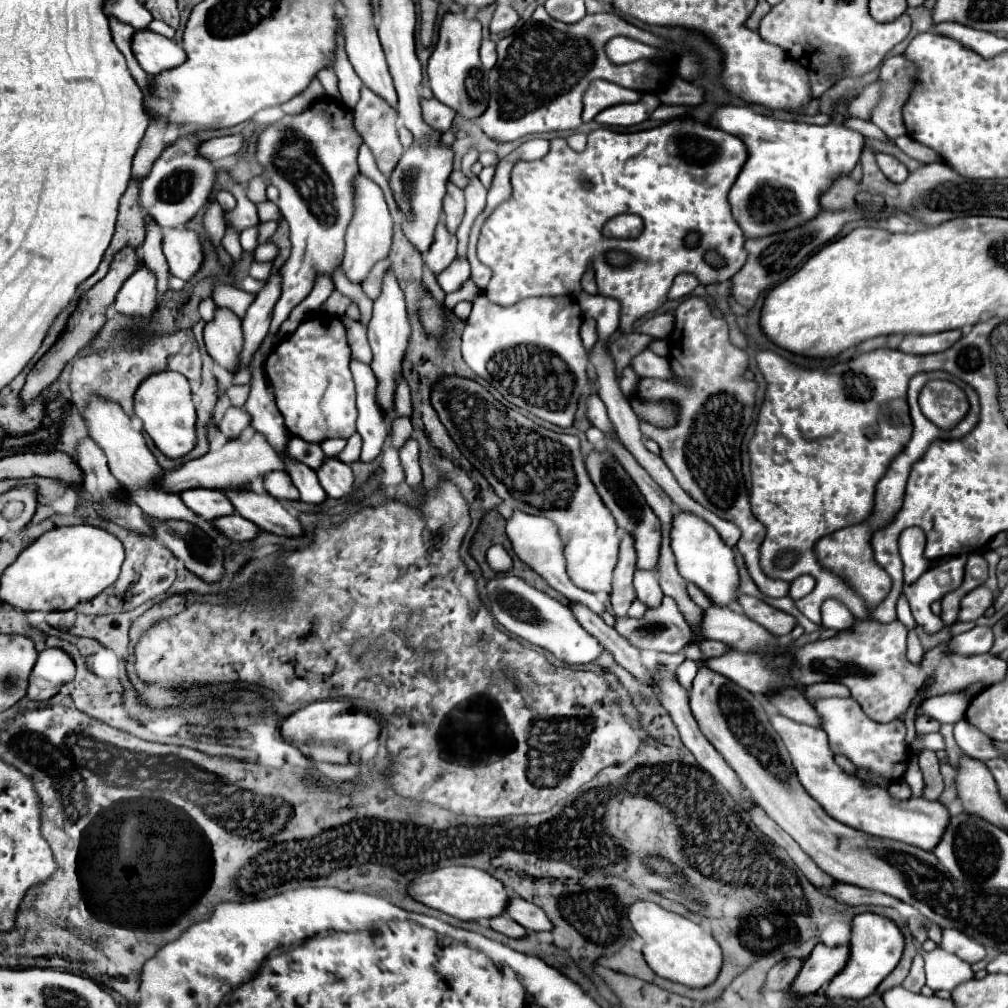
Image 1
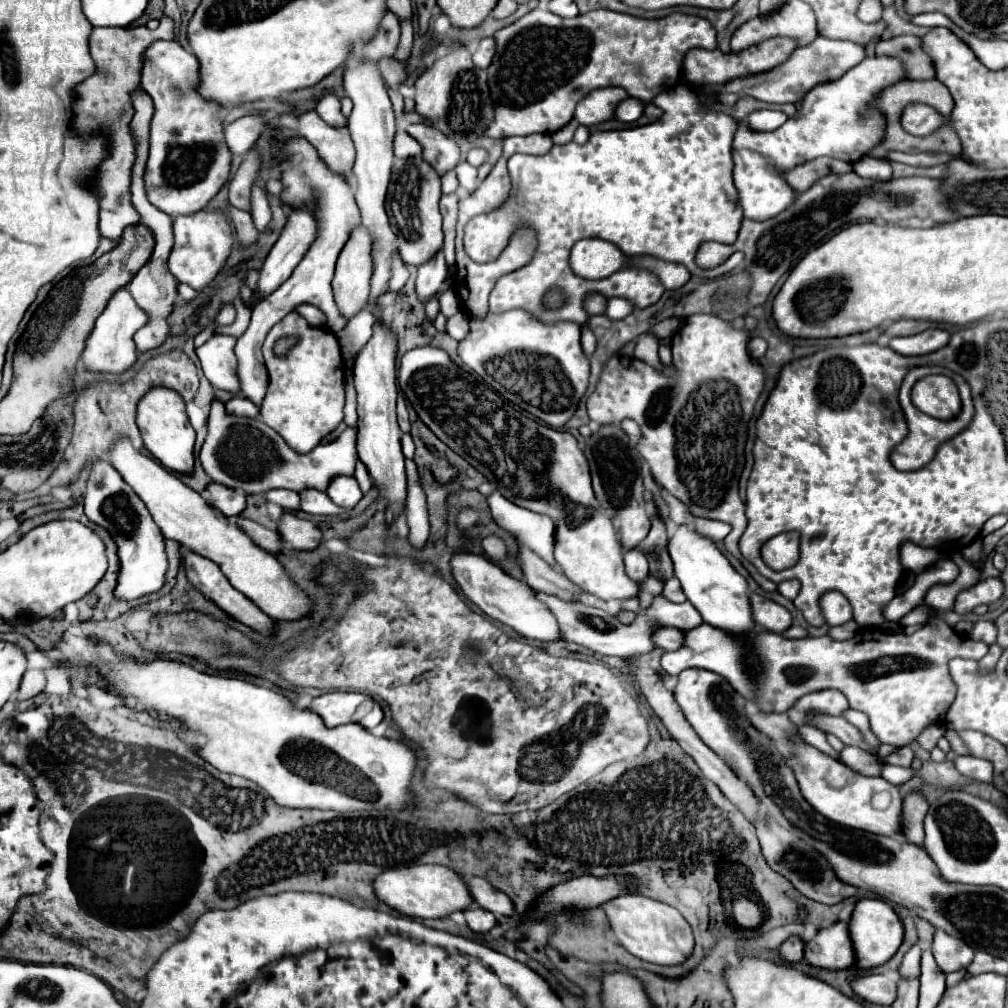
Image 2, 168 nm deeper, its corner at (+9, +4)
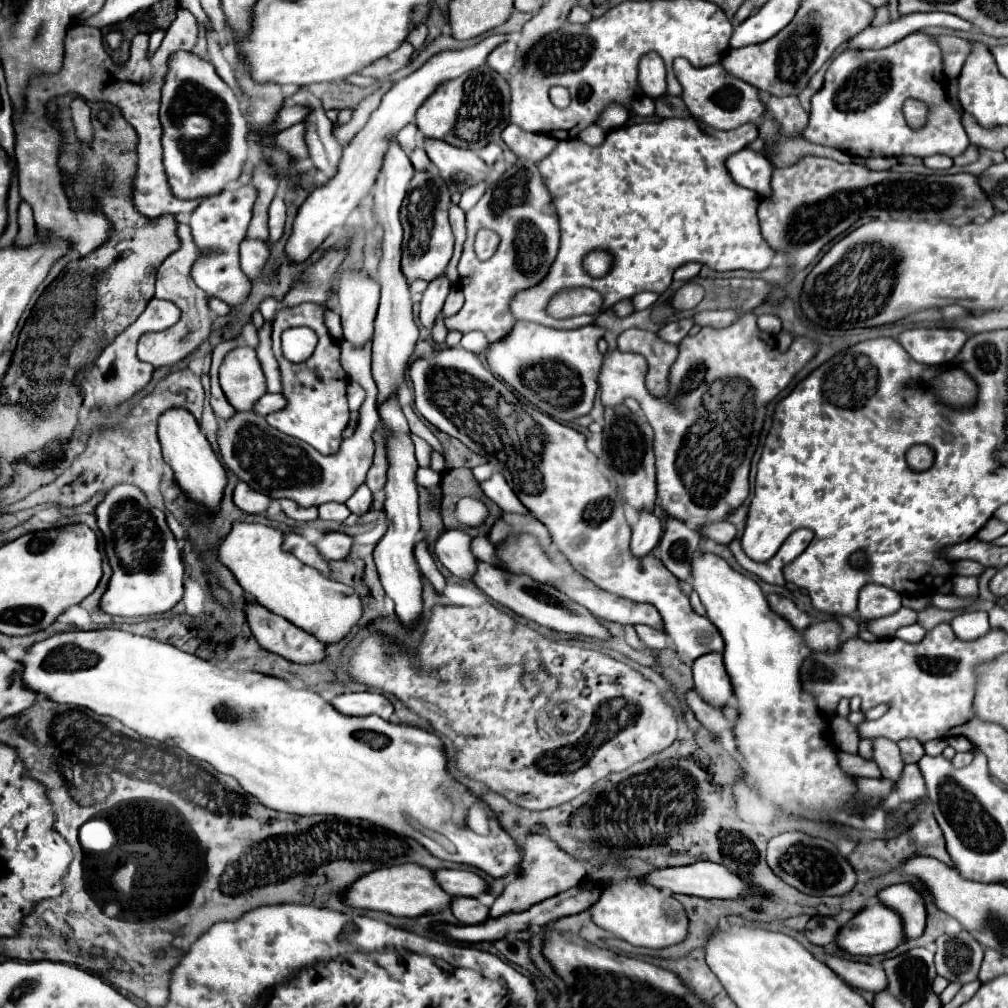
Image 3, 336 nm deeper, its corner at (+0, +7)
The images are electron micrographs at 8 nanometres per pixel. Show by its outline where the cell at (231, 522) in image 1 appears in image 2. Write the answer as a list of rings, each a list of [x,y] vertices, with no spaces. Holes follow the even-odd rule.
[[[234,517],[234,521],[236,521],[238,527],[242,527],[252,537],[252,541],[256,545],[264,547],[270,553],[282,553],[284,543],[282,543],[282,537],[278,535],[276,529],[268,529],[268,527],[260,525],[260,523],[254,523],[254,521],[244,519],[244,517]]]

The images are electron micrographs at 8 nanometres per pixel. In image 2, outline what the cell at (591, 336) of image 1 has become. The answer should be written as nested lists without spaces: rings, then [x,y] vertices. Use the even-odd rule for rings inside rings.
[[[584,327],[584,331],[582,331],[582,349],[584,349],[584,353],[590,357],[592,353],[594,353],[594,349],[596,349],[596,337],[594,337],[594,333],[588,329],[588,327]]]

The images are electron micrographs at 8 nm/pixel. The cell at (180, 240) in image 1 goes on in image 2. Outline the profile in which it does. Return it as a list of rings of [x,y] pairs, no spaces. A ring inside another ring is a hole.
[[[202,209],[190,215],[178,215],[174,219],[174,249],[168,259],[170,273],[180,281],[190,285],[196,291],[202,291],[214,277],[222,271],[226,259],[230,257],[234,235],[228,223],[228,217],[218,209]]]

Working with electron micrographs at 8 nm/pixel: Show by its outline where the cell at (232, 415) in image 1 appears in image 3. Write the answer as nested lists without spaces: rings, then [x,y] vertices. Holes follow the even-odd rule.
[[[267,394],[267,396],[261,396],[261,398],[255,402],[253,410],[255,410],[257,414],[261,414],[261,416],[267,416],[267,414],[271,414],[271,412],[277,412],[277,410],[283,408],[283,406],[285,406],[285,400],[283,400],[281,394]]]

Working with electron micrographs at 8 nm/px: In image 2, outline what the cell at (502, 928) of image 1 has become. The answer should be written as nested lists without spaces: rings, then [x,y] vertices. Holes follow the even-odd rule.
[[[468,907],[462,913],[468,927],[476,933],[488,933],[492,927],[496,927],[496,917],[490,911],[482,911],[482,907]]]

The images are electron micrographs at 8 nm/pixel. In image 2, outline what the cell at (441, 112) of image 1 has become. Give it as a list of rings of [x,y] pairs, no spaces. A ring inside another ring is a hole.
[[[426,123],[408,125],[406,131],[422,145],[422,159],[434,167],[434,171],[442,177],[444,173],[458,167],[460,159],[460,147],[456,141],[442,135],[438,129],[428,127]]]

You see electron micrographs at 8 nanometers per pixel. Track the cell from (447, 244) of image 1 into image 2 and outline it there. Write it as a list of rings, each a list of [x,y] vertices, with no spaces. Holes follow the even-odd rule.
[[[438,251],[438,255],[434,259],[430,259],[428,263],[418,267],[416,291],[418,291],[418,299],[422,299],[422,303],[426,303],[432,295],[436,295],[442,289],[446,273],[448,273],[448,269],[446,269],[442,251]]]

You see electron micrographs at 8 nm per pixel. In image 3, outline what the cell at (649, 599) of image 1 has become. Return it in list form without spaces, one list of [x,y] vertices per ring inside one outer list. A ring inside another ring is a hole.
[[[641,512],[637,524],[633,526],[633,536],[631,536],[631,552],[635,558],[645,558],[651,554],[651,550],[657,546],[661,538],[661,520],[655,514]]]

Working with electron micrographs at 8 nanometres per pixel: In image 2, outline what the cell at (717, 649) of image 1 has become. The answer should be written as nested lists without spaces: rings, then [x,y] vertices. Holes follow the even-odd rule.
[[[656,625],[652,631],[652,641],[656,647],[662,647],[666,651],[674,651],[684,643],[684,635],[680,629],[674,629],[668,625]]]

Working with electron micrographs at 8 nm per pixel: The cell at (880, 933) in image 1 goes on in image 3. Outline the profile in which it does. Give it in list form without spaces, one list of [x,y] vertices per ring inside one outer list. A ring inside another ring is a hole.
[[[893,884],[877,894],[883,906],[899,914],[905,940],[913,940],[923,934],[925,928],[925,904],[917,890],[911,884]]]

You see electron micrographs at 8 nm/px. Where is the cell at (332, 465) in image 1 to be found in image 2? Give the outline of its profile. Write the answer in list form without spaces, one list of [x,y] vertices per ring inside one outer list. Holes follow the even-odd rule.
[[[336,477],[326,493],[338,507],[354,507],[362,499],[362,491],[354,477]]]

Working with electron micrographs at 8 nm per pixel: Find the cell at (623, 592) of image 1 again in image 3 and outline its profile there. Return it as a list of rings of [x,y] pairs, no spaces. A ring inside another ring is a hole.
[[[635,624],[635,630],[639,634],[639,638],[643,640],[643,644],[651,650],[661,650],[661,648],[667,648],[667,634],[661,632],[661,630],[655,630],[655,628],[649,628],[645,624]]]

